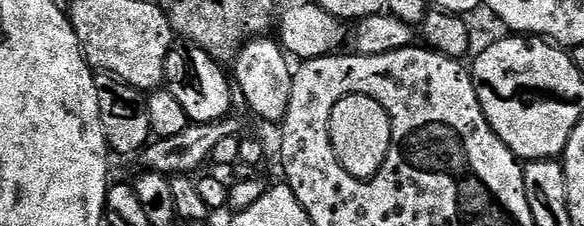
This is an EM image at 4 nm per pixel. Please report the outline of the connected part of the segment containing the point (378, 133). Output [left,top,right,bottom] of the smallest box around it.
[329,93,391,180]

